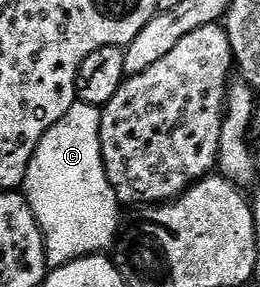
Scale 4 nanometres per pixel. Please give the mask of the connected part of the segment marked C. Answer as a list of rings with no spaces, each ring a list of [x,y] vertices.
[[[73,105],[39,143],[27,175],[23,192],[45,240],[45,263],[50,270],[63,267],[81,257],[92,257],[106,252],[105,248],[117,237],[117,209],[119,202],[105,174],[101,158],[101,109],[96,105]]]

